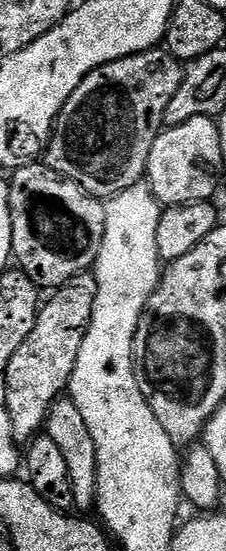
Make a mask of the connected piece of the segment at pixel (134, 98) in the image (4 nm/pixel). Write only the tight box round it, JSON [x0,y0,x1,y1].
[43,49,182,197]

